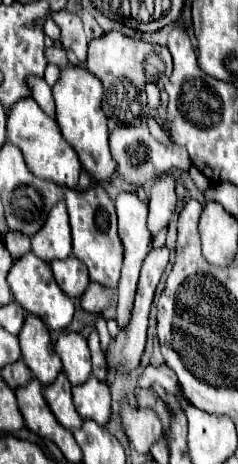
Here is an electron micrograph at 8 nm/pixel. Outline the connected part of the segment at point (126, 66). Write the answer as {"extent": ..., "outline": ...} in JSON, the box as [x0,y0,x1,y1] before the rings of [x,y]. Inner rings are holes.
{"extent":[86,32,172,126],"outline":[[[108,32],[88,46],[86,68],[102,82],[102,110],[118,126],[136,126],[146,116],[146,92],[144,86],[156,80],[168,80],[172,74],[172,56],[166,46],[134,40],[120,32]]]}

